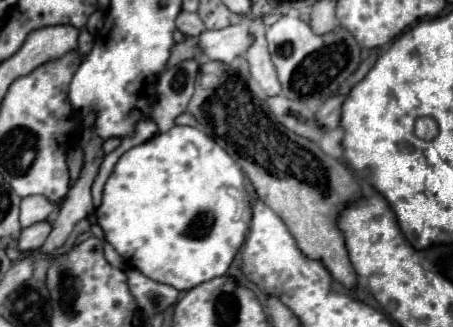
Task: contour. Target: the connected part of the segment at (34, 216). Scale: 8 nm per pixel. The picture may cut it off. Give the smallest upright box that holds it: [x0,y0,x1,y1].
[20,196,54,228]

